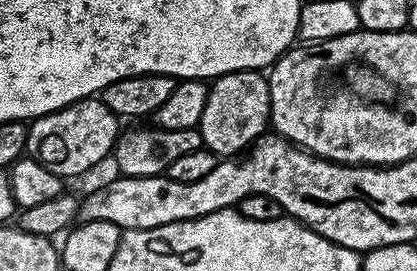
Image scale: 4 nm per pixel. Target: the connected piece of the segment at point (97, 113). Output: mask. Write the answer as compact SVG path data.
M99 98L76 100L58 112L48 112L29 124L25 152L62 178L81 176L113 151L119 135L119 117Z

